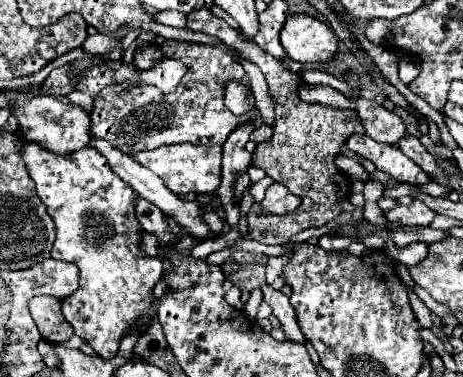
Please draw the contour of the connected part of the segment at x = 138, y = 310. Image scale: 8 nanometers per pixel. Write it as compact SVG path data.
M24 141L20 149L20 157L26 163L26 169L36 183L36 193L42 199L42 203L48 209L48 215L52 217L56 225L56 241L52 247L52 257L60 261L74 263L80 269L80 285L78 289L62 299L62 313L66 321L74 327L74 333L82 337L86 343L92 345L92 349L102 357L110 359L116 355L120 339L138 329L144 331L150 323L152 315L142 317L150 303L154 301L152 287L162 277L162 263L158 259L146 257L138 249L138 229L142 229L134 217L134 189L126 185L108 165L108 161L90 145L72 151L68 155L56 155L44 149L40 143Z

